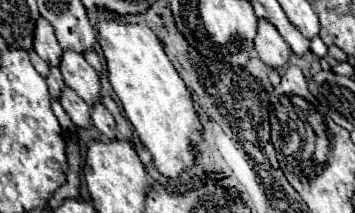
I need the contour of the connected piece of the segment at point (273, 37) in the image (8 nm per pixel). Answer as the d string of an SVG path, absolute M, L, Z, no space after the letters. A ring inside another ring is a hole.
M259 19L259 31L255 37L255 51L265 65L275 67L275 69L287 65L287 59L291 53L285 39L279 35L279 31L267 19Z

